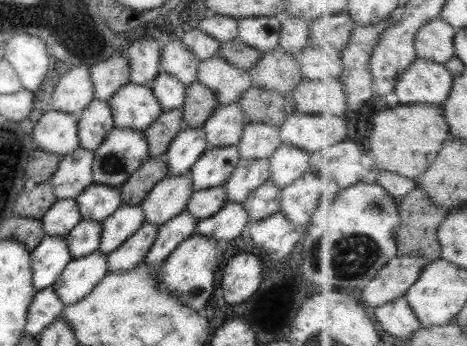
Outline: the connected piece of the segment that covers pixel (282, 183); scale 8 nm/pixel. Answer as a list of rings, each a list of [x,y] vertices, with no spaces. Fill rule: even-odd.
[[[280,144],[268,158],[270,179],[277,187],[284,188],[309,172],[309,153],[288,144]]]

